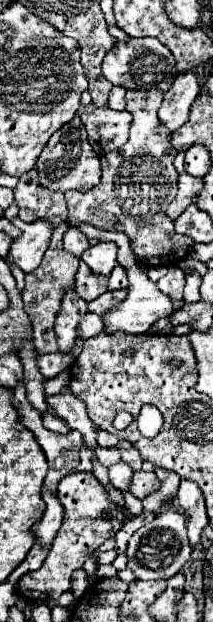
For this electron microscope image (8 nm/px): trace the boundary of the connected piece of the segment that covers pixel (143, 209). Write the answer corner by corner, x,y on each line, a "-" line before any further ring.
128,91
126,111
132,113
130,139
120,149
102,157
102,179
88,191
66,191
68,219
72,223
90,223
96,229
122,231
134,239
132,249
140,263
146,265
170,265
184,259
192,247
192,239
174,231
174,221
168,219
166,209
176,195
178,171
174,169
176,149
172,147
172,133
160,123
158,109
164,93
152,91

